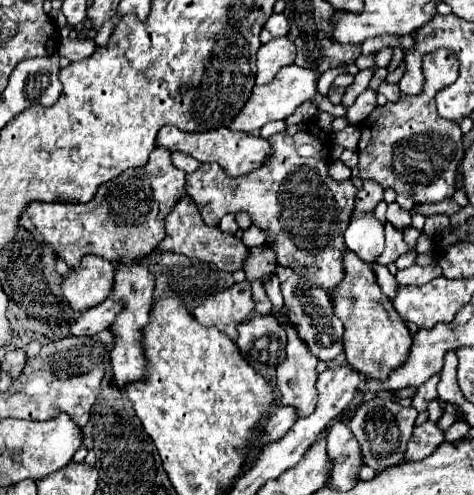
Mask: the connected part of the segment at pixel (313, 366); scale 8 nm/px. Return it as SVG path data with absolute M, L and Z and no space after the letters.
M283 307L281 311L273 311L271 315L277 319L277 323L281 325L281 329L287 333L287 359L277 367L277 389L281 393L279 403L281 405L293 405L293 407L299 409L301 417L307 417L309 413L313 413L313 409L317 405L319 391L317 391L315 383L317 383L317 375L319 375L317 373L319 359L311 353L311 349L307 347L307 343L301 339L301 335L295 329L295 325L289 323L289 309L287 307Z

